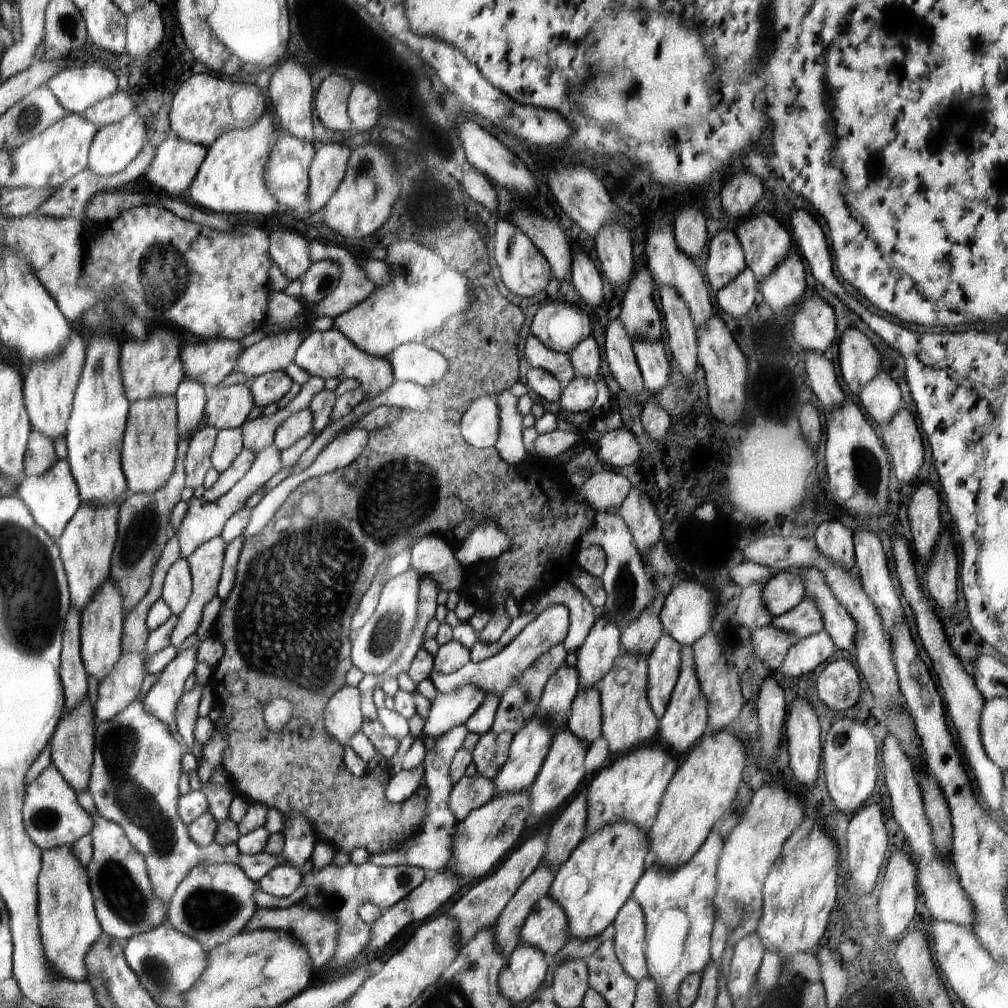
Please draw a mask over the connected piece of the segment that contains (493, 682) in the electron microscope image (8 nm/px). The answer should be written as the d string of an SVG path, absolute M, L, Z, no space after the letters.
M554 605L540 612L530 624L526 624L522 631L493 658L483 662L469 661L461 670L450 674L431 673L431 682L437 692L450 693L459 687L472 686L480 687L488 693L497 693L499 696L503 691L512 685L512 682L524 674L526 670L542 655L552 648L553 645L563 643L569 632L569 611L563 605Z

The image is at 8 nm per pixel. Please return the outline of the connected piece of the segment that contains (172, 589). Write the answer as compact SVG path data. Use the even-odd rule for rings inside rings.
M188 558L178 560L168 574L163 599L180 616L188 608L194 591L193 571Z

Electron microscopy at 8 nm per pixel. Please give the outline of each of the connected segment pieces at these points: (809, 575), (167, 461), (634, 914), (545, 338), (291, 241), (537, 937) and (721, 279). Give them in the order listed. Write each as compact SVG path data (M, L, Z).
M800 569L797 572L805 578L806 597L815 599L823 615L824 631L828 632L835 647L854 653L857 627L852 616L833 598L818 570Z
M158 396L131 404L131 420L124 440L123 464L134 495L158 494L162 488L168 486L178 468L181 439L177 396Z
M628 900L609 935L622 969L637 984L650 976L647 968L647 926L642 906Z
M566 301L544 304L534 314L531 330L547 348L568 354L592 335L586 312Z
M274 228L274 230L270 239L271 261L278 265L281 274L289 282L301 278L313 264L310 257L309 240L306 240L305 236L300 236L298 232L294 232L294 230L280 230L280 228Z
M549 895L544 896L527 917L521 929L520 943L538 948L543 955L556 955L572 938L569 924L563 906Z
M724 229L710 240L708 250L706 262L708 284L714 291L720 292L726 284L730 284L744 268L747 268L743 249L735 232Z

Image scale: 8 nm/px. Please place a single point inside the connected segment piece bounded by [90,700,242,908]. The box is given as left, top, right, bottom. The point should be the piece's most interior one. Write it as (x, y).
(138, 759)

